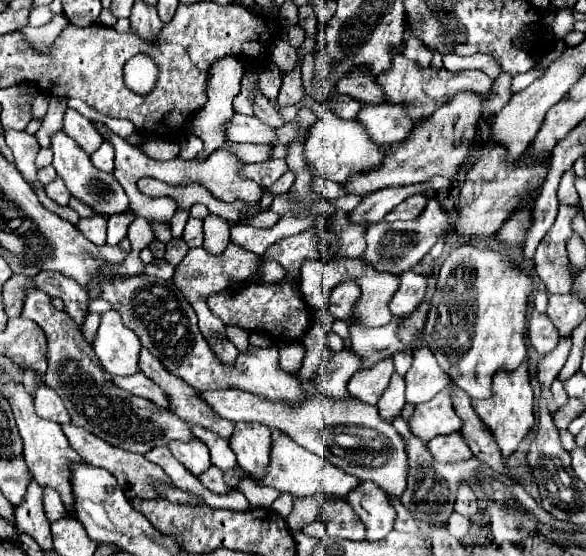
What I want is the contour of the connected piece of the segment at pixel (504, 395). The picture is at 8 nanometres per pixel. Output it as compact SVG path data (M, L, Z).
M524 360L514 372L498 372L494 376L494 394L488 400L474 400L472 408L478 414L478 418L484 422L484 426L490 430L490 434L496 438L496 444L504 458L508 458L512 452L516 452L522 438L532 430L534 426L534 394L530 386L528 376L528 360Z

